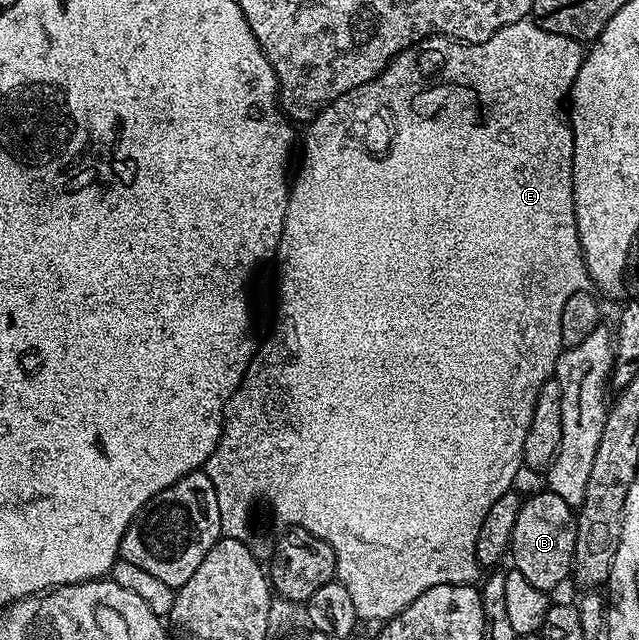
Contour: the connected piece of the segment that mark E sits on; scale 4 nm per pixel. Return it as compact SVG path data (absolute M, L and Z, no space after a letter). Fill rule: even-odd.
M531 20L515 22L502 27L490 40L465 44L455 40L445 40L440 36L425 38L417 42L415 53L424 54L420 59L411 58L411 53L405 52L398 60L393 60L385 70L374 80L338 96L329 102L323 110L317 113L311 122L307 123L304 134L304 155L300 158L300 171L295 171L288 192L288 207L284 217L284 227L280 243L276 245L274 263L276 262L276 319L272 322L272 331L263 335L258 349L248 370L244 374L240 387L232 393L228 407L224 410L224 433L220 443L208 457L206 473L214 484L215 496L218 498L218 510L221 535L240 541L247 541L250 536L248 512L252 502L260 497L268 500L275 518L287 527L302 527L314 536L326 540L334 550L336 557L335 581L343 584L346 592L350 592L350 600L354 600L354 612L357 619L375 624L383 624L396 614L418 600L422 592L430 588L438 588L438 584L472 584L481 577L482 570L476 561L476 541L482 520L486 520L486 512L490 512L490 504L498 500L498 496L509 493L513 489L512 481L516 473L524 466L524 445L530 432L530 420L534 420L534 404L538 392L544 382L555 375L556 362L565 349L562 344L562 308L566 300L574 296L574 292L588 290L590 279L588 269L582 256L582 248L578 240L578 224L574 212L574 188L572 187L572 161L574 160L574 140L572 139L572 124L566 113L566 99L569 97L574 80L578 76L578 68L582 64L586 50L581 43L572 38L558 36L543 30Z

